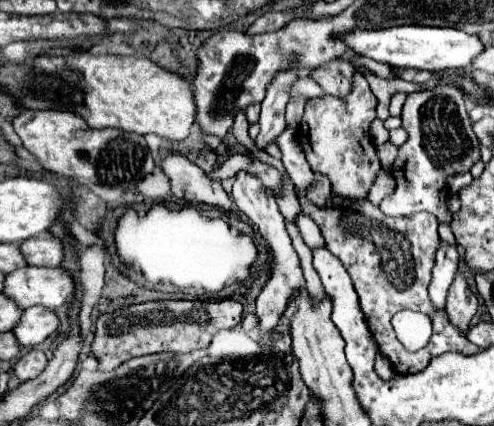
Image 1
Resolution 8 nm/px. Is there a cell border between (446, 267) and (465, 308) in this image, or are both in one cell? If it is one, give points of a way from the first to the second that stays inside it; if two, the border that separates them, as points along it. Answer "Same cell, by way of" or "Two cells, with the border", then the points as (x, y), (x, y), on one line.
Two cells, with the border (443, 308), (446, 306), (448, 291), (450, 290), (451, 284), (454, 282), (455, 276), (458, 274), (458, 271), (461, 268)

